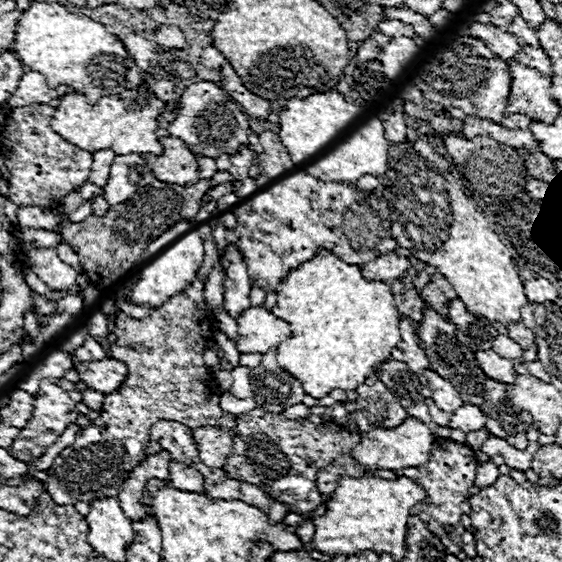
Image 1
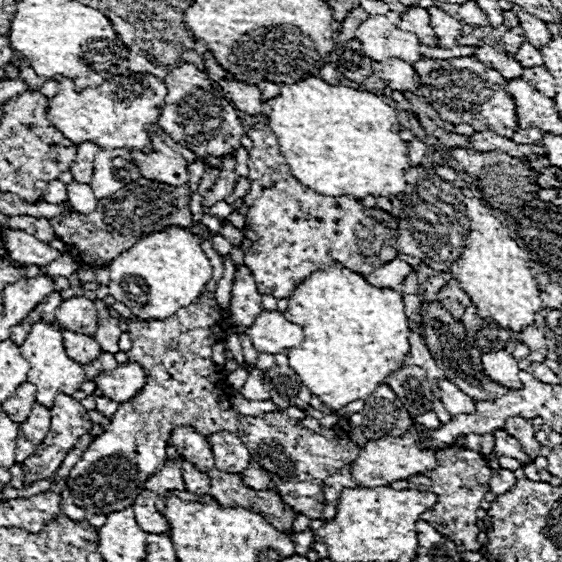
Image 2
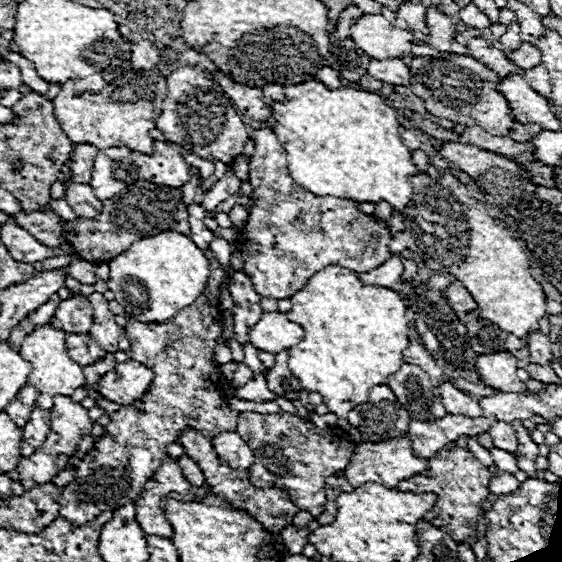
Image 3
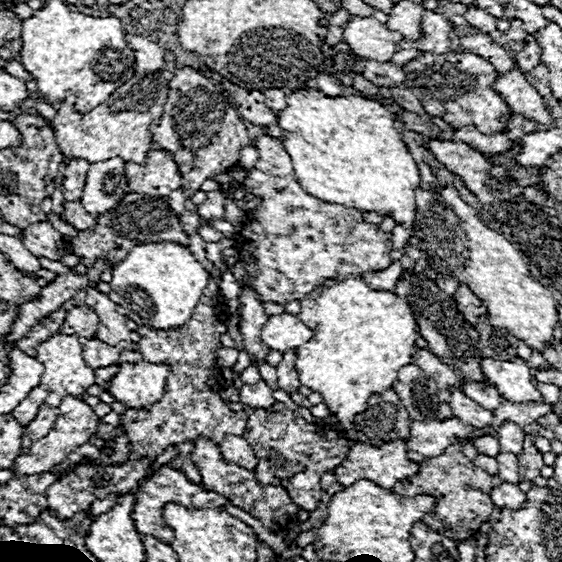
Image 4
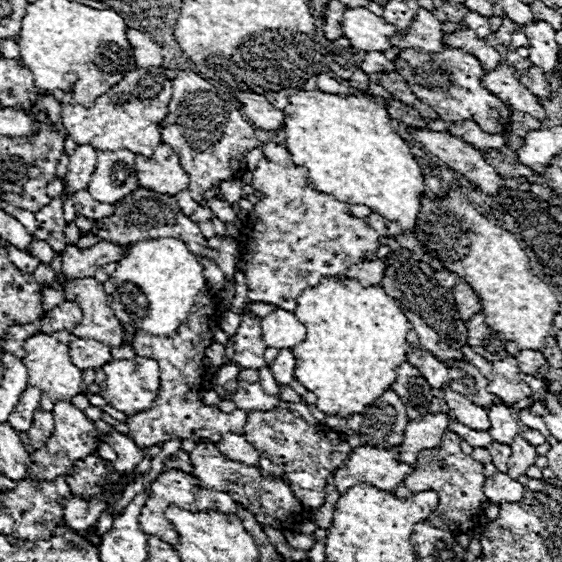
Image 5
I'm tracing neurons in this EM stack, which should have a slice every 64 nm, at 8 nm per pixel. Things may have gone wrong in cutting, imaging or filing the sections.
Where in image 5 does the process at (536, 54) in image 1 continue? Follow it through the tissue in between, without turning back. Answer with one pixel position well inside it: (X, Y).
(534, 80)

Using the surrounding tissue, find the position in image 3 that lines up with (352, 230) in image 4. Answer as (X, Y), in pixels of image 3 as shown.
(343, 224)

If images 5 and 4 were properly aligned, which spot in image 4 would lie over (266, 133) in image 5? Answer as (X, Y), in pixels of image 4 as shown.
(265, 135)

